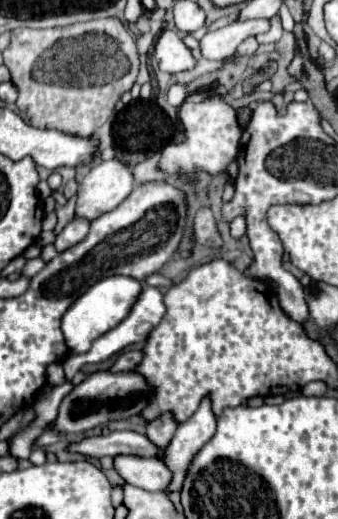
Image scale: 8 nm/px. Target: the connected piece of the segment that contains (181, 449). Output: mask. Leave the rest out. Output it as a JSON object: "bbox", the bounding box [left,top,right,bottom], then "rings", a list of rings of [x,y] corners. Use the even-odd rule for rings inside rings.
{"bbox":[165,395,215,491],"rings":[[[207,395],[199,409],[179,425],[175,431],[171,443],[165,449],[165,465],[175,473],[175,481],[171,481],[171,491],[181,489],[183,473],[187,473],[187,465],[191,463],[191,457],[215,435],[215,415],[211,409],[211,397]]]}

